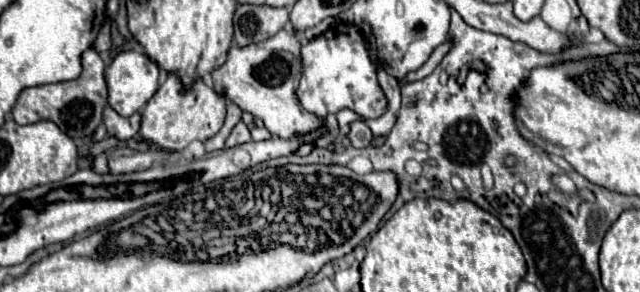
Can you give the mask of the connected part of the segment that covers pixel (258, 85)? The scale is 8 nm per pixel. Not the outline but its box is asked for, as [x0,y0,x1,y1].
[211,29,325,137]

